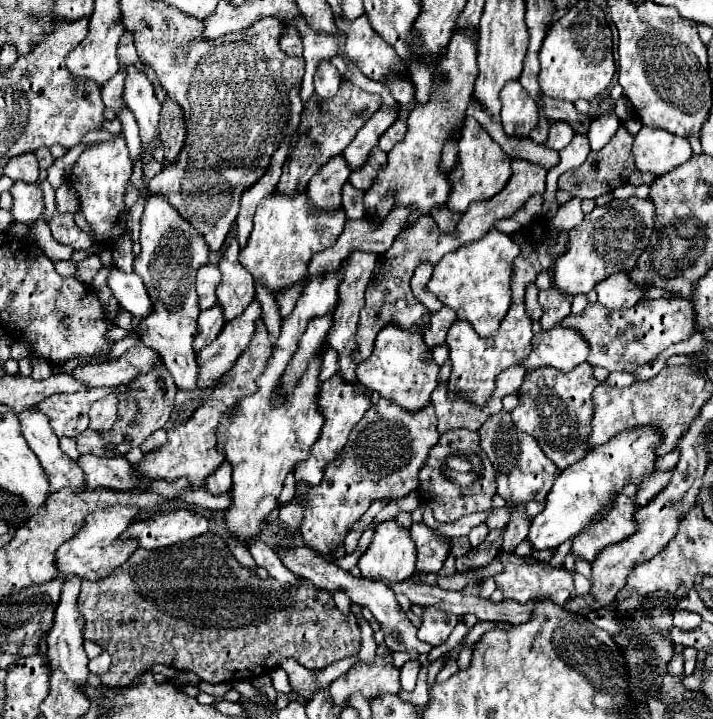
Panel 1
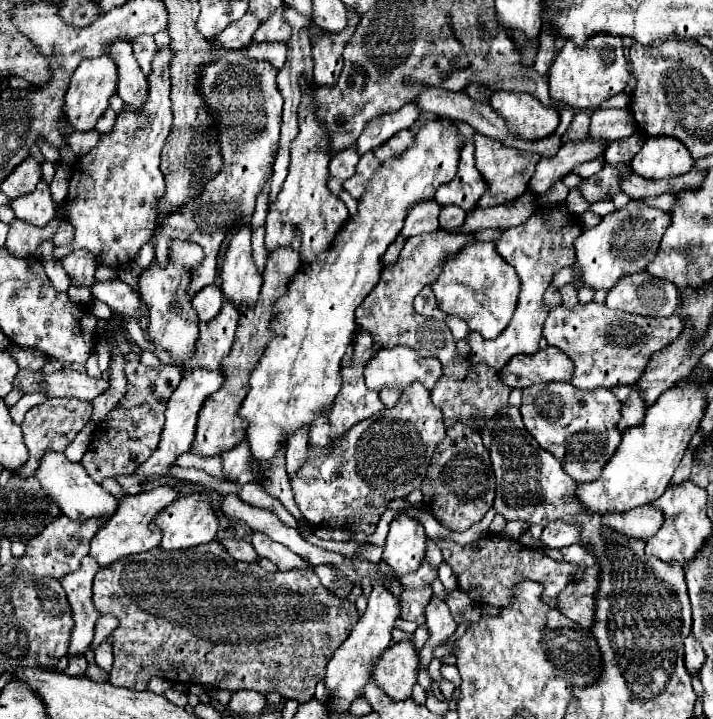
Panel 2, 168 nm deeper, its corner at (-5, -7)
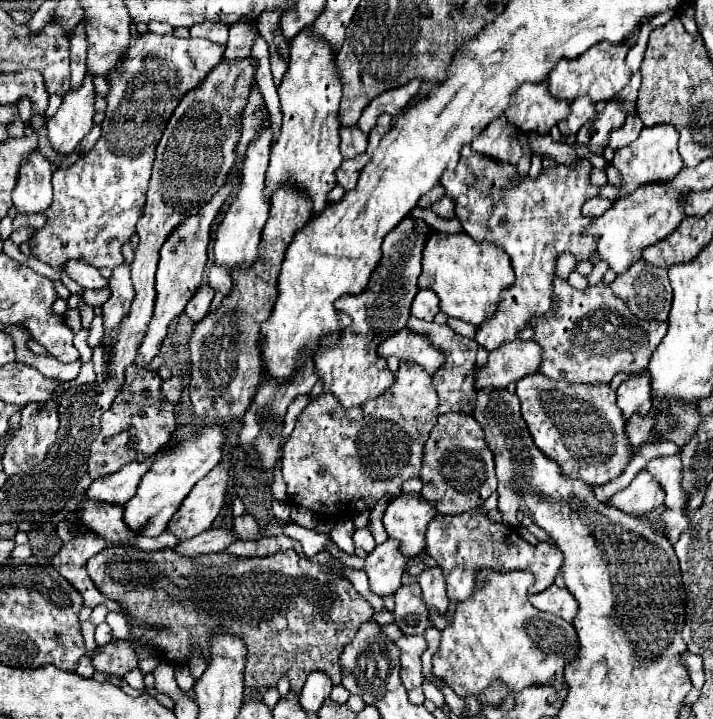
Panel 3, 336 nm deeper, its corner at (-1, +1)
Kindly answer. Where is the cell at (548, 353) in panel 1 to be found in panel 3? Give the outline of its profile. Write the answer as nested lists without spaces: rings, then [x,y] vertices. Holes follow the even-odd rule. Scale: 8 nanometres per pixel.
[[[513,341],[503,343],[495,353],[489,353],[489,361],[475,373],[475,385],[481,387],[507,387],[523,379],[525,375],[537,373],[541,367],[543,349],[535,341]]]

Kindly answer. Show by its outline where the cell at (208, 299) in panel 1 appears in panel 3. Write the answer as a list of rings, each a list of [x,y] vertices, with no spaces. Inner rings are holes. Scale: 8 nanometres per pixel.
[[[201,285],[201,287],[197,289],[197,293],[193,295],[193,299],[191,299],[191,301],[187,303],[187,307],[185,307],[187,317],[197,323],[203,315],[207,315],[211,299],[213,299],[213,289],[211,289],[209,285]]]

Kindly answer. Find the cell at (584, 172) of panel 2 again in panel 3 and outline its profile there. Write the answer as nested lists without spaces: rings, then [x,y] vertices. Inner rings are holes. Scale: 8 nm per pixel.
[[[463,149],[455,171],[449,177],[441,177],[445,193],[455,201],[455,215],[459,217],[467,235],[475,241],[487,241],[503,249],[515,269],[515,285],[499,299],[495,317],[477,327],[477,343],[493,351],[505,341],[519,339],[519,333],[529,327],[535,315],[551,309],[555,261],[559,253],[571,253],[581,261],[595,255],[595,239],[583,237],[583,229],[591,219],[581,215],[581,207],[587,199],[599,193],[589,181],[591,165],[581,161],[575,167],[557,165],[545,169],[539,179],[521,179],[511,165],[497,161],[481,161],[481,155],[473,149]]]

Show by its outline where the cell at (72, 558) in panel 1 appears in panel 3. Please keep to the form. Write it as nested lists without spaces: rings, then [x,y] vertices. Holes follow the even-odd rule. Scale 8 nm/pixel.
[[[213,425],[205,427],[199,435],[177,443],[167,453],[157,457],[155,465],[143,475],[135,497],[125,503],[125,525],[131,529],[131,533],[159,537],[167,529],[167,521],[179,509],[181,501],[189,495],[191,487],[219,463],[223,441],[223,429]]]

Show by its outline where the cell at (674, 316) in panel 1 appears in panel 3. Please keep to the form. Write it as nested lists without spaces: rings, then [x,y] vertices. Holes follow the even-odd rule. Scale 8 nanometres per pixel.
[[[559,277],[553,281],[553,305],[543,317],[535,317],[531,321],[535,329],[533,341],[543,347],[543,361],[539,373],[553,377],[555,381],[573,381],[573,383],[611,383],[613,375],[623,373],[637,373],[647,369],[649,359],[661,339],[667,333],[667,323],[657,319],[637,319],[627,305],[611,293],[611,287],[605,283],[597,283],[595,287],[587,287],[583,291],[573,289],[567,281]]]

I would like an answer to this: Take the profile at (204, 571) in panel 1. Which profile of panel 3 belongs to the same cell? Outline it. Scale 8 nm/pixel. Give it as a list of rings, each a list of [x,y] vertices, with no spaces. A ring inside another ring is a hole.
[[[105,547],[101,553],[87,561],[87,573],[95,587],[109,599],[117,601],[121,609],[135,621],[131,627],[131,639],[115,639],[103,647],[97,647],[93,667],[111,675],[123,677],[131,669],[139,667],[137,647],[149,647],[153,653],[181,667],[187,663],[195,649],[201,651],[205,665],[211,657],[211,639],[219,633],[235,635],[247,647],[245,655],[245,685],[269,689],[275,687],[281,677],[289,677],[291,693],[299,695],[309,673],[321,671],[331,677],[333,685],[341,683],[339,655],[353,641],[359,627],[373,617],[371,605],[355,591],[349,579],[337,579],[327,567],[301,557],[297,551],[287,549],[271,557],[235,557],[231,553],[205,553],[199,557],[183,557],[173,547],[143,551],[135,547]]]

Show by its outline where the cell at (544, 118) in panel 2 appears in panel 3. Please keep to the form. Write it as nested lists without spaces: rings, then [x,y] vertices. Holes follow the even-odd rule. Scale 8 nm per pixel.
[[[527,83],[515,89],[511,105],[505,109],[507,121],[521,131],[549,133],[563,117],[567,117],[569,103],[551,97],[547,83]]]

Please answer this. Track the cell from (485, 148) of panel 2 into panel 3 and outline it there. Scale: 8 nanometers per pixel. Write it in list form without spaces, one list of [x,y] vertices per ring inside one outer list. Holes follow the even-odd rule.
[[[502,115],[491,121],[487,129],[483,129],[483,133],[471,143],[471,149],[495,161],[509,163],[517,169],[519,177],[527,177],[531,165],[531,151],[520,134],[520,129]]]

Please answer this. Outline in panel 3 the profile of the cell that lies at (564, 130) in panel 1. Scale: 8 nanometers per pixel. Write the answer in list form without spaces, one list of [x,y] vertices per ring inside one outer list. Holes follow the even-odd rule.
[[[577,97],[575,101],[571,101],[571,111],[567,115],[565,121],[559,121],[559,131],[563,133],[565,139],[573,139],[575,133],[589,121],[593,121],[597,115],[595,111],[595,103],[587,101],[587,97]]]

